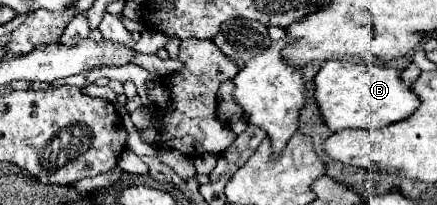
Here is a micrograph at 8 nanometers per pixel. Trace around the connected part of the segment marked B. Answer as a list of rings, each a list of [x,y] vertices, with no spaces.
[[[331,59],[325,61],[315,77],[315,99],[319,103],[323,121],[331,131],[341,129],[381,129],[411,117],[419,109],[419,97],[411,93],[401,79],[403,69],[391,65],[363,65],[353,61]]]

